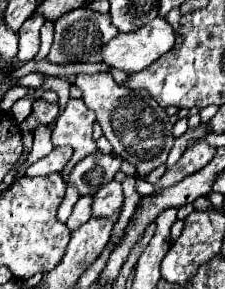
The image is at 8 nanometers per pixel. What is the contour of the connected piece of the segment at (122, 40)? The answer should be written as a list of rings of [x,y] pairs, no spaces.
[[[153,19],[133,33],[119,33],[103,47],[103,61],[125,73],[137,73],[169,53],[175,45],[175,33],[165,19]]]

